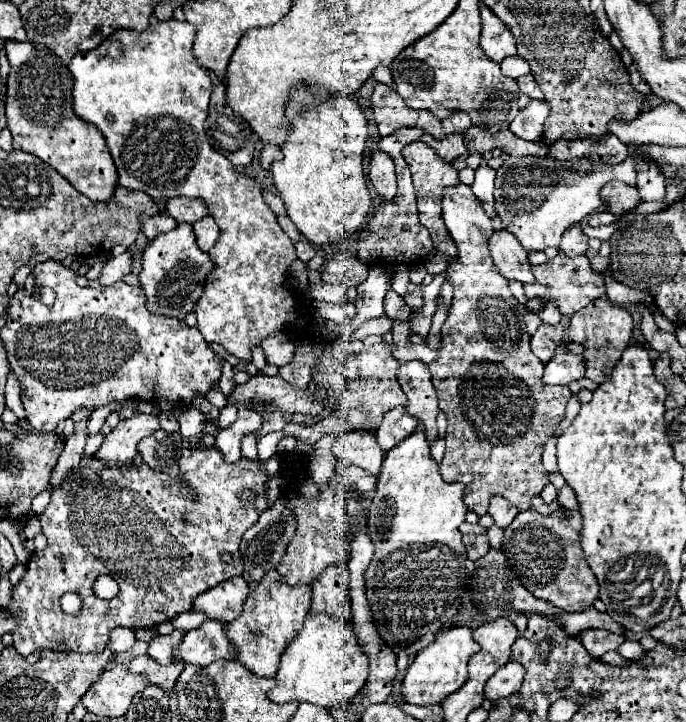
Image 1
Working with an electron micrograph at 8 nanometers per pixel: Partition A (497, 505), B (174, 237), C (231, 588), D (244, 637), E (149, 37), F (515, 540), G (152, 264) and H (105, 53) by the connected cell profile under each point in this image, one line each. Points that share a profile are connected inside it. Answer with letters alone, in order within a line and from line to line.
A
B G
C
D
E H
F

